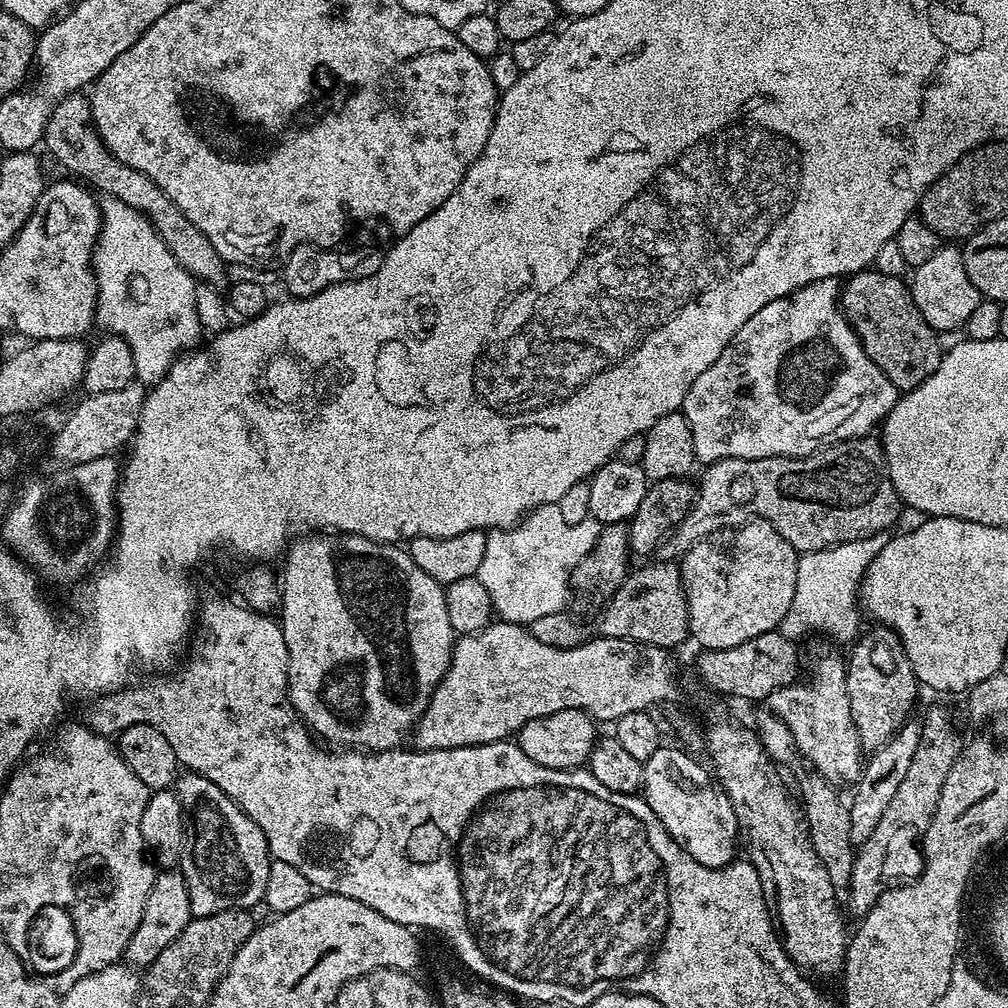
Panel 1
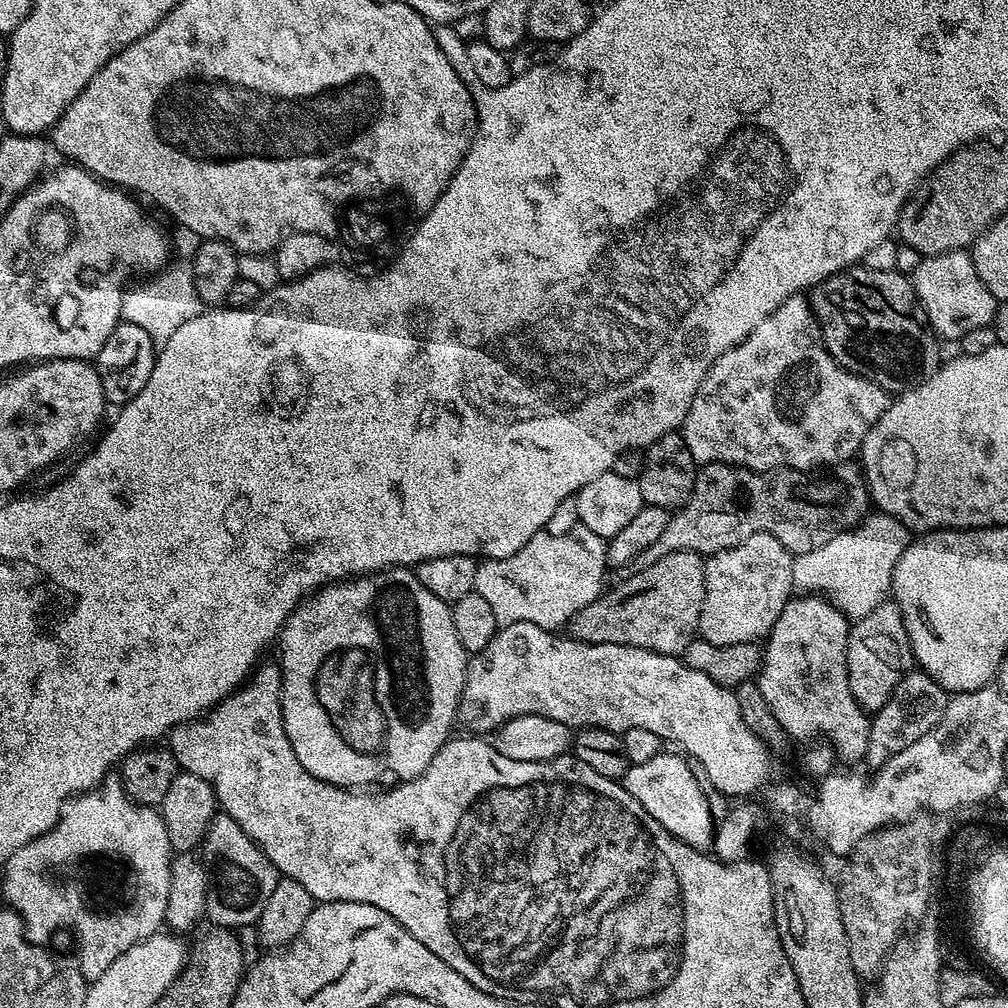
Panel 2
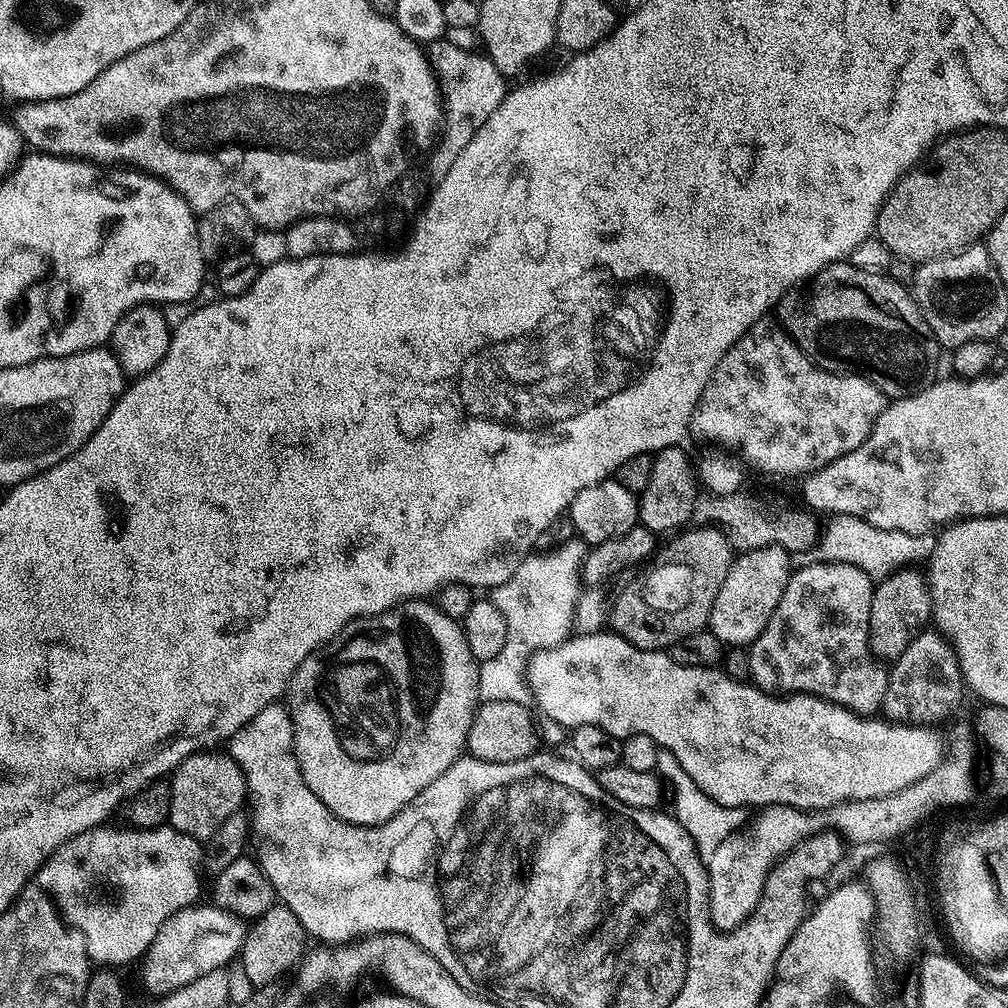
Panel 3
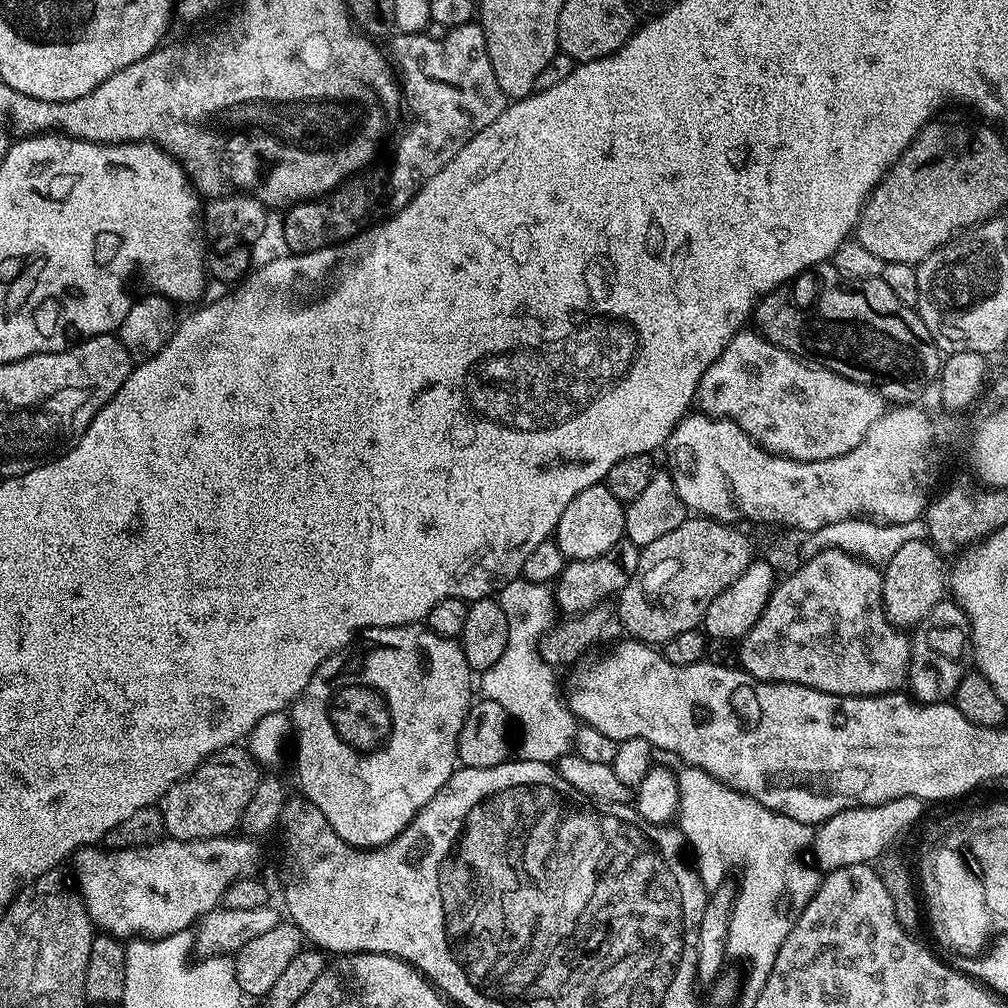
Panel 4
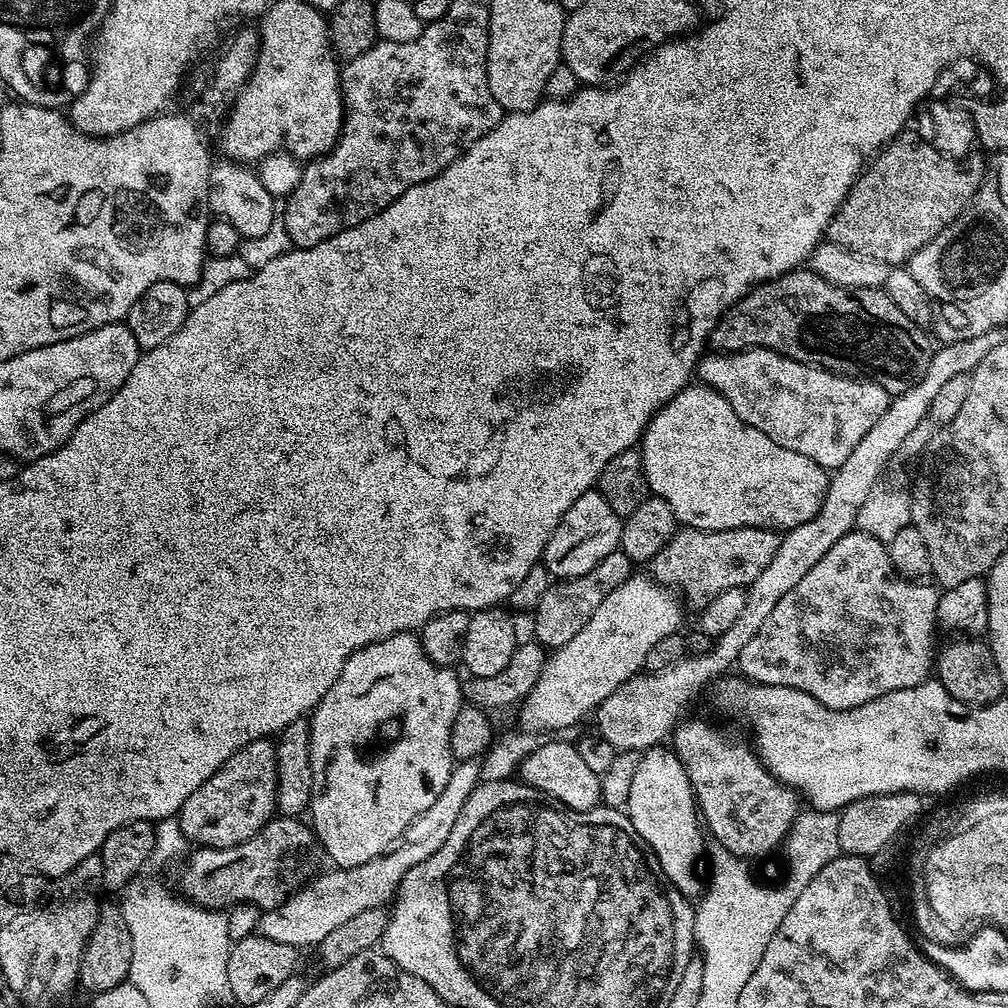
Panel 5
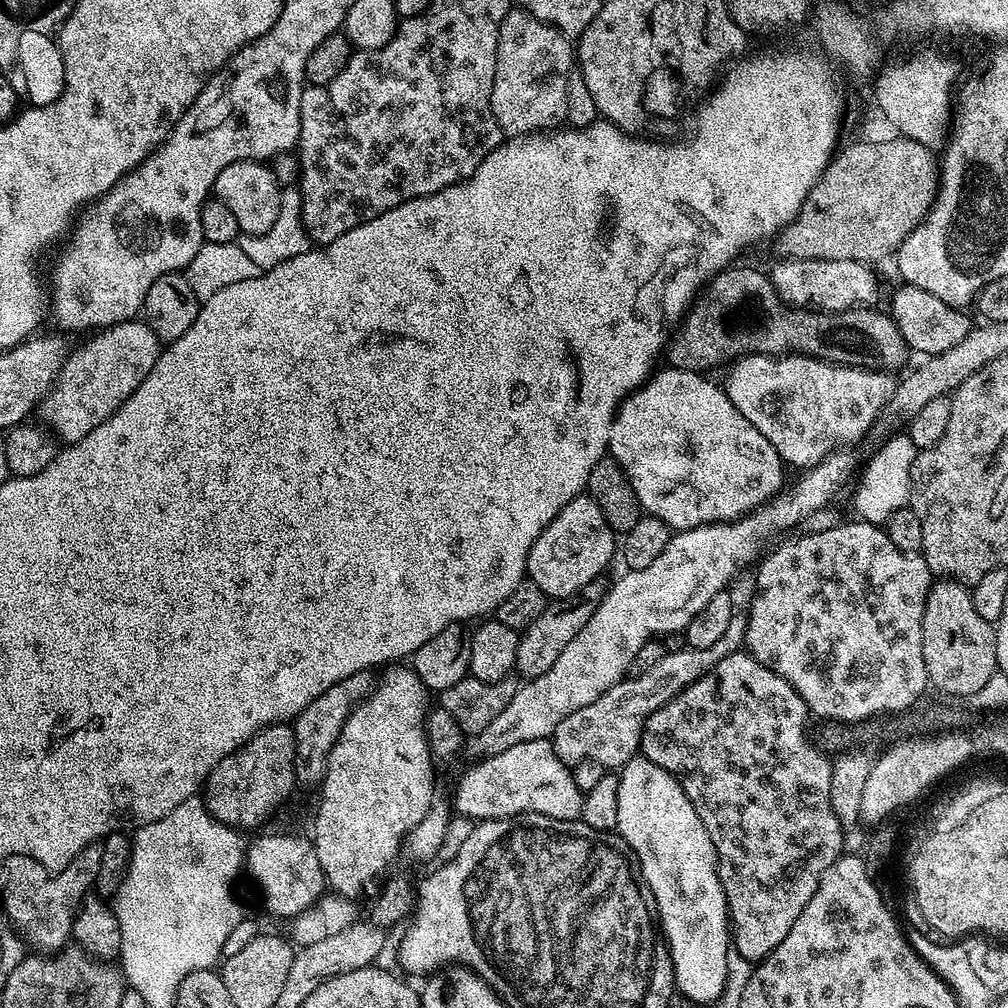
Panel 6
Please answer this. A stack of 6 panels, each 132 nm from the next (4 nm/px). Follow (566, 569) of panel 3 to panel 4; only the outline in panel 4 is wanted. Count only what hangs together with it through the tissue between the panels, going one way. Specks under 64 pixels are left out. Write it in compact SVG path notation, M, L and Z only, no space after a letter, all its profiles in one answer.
M517 578L500 589L498 599L508 623L506 650L494 666L479 673L479 695L498 702L514 721L518 729L519 759L555 765L572 752L578 721L567 703L556 697L553 665L540 657L540 640L558 616L553 589L548 584Z

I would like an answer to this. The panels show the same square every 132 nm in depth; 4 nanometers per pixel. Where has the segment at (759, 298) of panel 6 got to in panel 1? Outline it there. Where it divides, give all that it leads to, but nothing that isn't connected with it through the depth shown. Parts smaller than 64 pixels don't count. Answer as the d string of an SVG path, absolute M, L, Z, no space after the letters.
M875 270L853 272L843 281L840 306L870 362L874 362L901 393L922 386L922 382L938 370L942 355L938 333L922 318L918 306L914 306L912 289L901 277Z

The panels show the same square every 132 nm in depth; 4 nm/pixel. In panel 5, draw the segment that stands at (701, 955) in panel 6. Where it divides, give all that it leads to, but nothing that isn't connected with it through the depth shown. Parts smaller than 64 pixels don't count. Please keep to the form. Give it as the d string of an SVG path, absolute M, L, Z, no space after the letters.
M657 746L654 748L647 749L641 755L640 761L638 762L638 770L634 773L634 783L630 785L630 798L628 799L628 807L626 809L628 817L630 818L630 822L634 826L634 830L636 831L637 837L647 847L652 851L656 856L656 861L660 863L660 869L666 874L666 878L668 879L669 885L671 887L677 888L679 892L687 896L689 898L696 898L701 895L702 892L702 880L696 877L696 855L700 852L700 828L702 832L701 823L698 821L698 807L696 805L696 798L692 794L692 783L690 782L690 778L688 777L688 772L684 768L684 764L680 761L679 756L676 755L675 752L672 751L671 747L668 746Z

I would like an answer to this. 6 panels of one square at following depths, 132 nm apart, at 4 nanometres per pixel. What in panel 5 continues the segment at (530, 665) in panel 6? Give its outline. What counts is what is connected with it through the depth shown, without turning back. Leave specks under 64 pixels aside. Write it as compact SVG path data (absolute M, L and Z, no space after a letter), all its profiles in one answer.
M617 550L606 554L606 558L602 558L602 562L594 566L594 570L589 570L578 578L553 582L546 594L542 594L542 602L538 602L534 609L536 643L543 644L545 649L555 650L570 642L570 638L574 638L574 634L578 634L578 630L582 630L582 626L590 622L590 614L594 614L594 610L598 610L598 606L602 606L602 602L606 602L606 598L610 598L610 594L614 594L614 590L618 590L618 586L622 586L622 582L629 580L633 574L632 560L626 558L624 552Z

